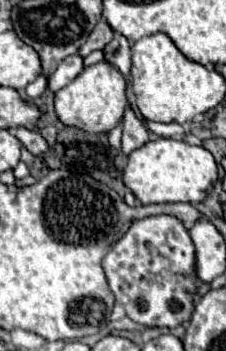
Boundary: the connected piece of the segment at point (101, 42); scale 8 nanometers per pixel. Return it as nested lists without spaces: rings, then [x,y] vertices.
[[[99,20],[99,24],[95,26],[95,30],[89,34],[87,42],[81,46],[79,54],[81,54],[81,56],[87,56],[87,54],[91,54],[93,50],[103,50],[103,48],[113,40],[113,36],[115,36],[113,28],[111,28],[105,20]]]

